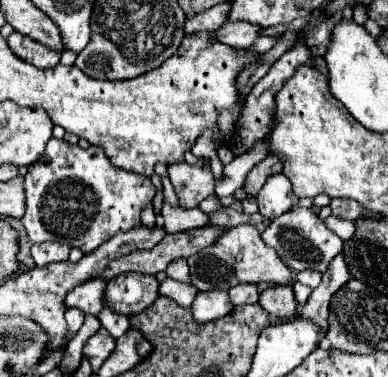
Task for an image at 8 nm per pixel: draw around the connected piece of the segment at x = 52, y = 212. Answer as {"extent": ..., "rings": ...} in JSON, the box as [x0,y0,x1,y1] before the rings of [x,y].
{"extent":[21,138,157,254],"rings":[[[51,138],[43,156],[25,176],[27,212],[21,218],[31,242],[59,242],[89,254],[117,232],[141,226],[141,212],[153,204],[157,190],[149,178],[117,168],[103,148],[71,146]]]}

